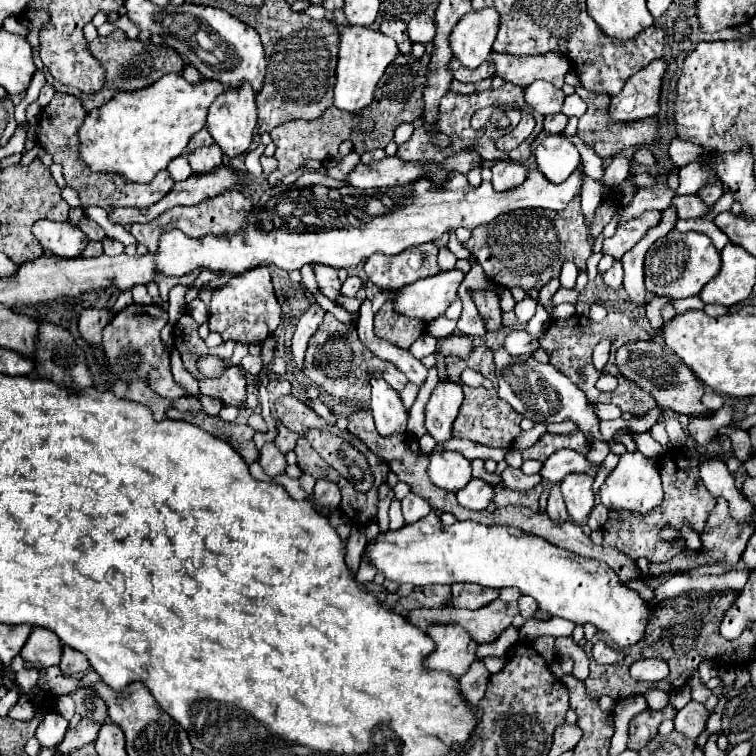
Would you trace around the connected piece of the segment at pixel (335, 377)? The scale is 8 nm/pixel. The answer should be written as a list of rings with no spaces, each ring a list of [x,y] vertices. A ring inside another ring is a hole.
[[[332,314],[324,316],[324,322],[320,328],[312,334],[308,340],[308,348],[304,354],[304,368],[302,372],[320,388],[324,388],[328,394],[334,396],[340,404],[358,404],[364,406],[370,400],[370,380],[382,378],[386,380],[396,392],[400,392],[406,384],[406,376],[390,362],[380,360],[374,356],[368,348],[348,348],[348,338],[358,338],[356,330],[350,330],[352,326],[336,320]]]

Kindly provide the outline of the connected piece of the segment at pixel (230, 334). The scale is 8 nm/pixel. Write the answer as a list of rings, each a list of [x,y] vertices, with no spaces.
[[[266,266],[246,272],[246,276],[234,276],[226,286],[214,290],[210,302],[208,326],[212,332],[220,332],[224,340],[256,344],[264,342],[280,324],[280,304],[274,296],[270,272]]]

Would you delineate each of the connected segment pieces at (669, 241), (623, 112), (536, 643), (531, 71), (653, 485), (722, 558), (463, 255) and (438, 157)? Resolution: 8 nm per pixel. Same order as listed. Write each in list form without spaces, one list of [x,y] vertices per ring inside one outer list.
[[[670,232],[662,240],[656,240],[646,254],[646,290],[658,296],[670,298],[690,298],[698,296],[700,290],[718,274],[720,252],[714,248],[712,240],[700,232]]]
[[[660,58],[636,72],[626,82],[622,92],[612,98],[610,116],[618,122],[632,122],[656,116],[660,110],[660,90],[666,66],[668,62]]]
[[[538,636],[532,640],[532,648],[550,664],[556,658],[554,652],[554,636]]]
[[[492,52],[490,60],[496,66],[496,76],[526,88],[534,80],[548,80],[554,86],[564,86],[564,76],[570,70],[570,64],[560,52],[546,52],[542,56],[510,56]]]
[[[640,452],[622,454],[620,462],[618,462],[618,468],[606,478],[598,496],[600,496],[600,502],[608,510],[634,510],[634,512],[642,512],[642,514],[650,512],[652,508],[656,508],[662,502],[662,496],[664,496],[656,460],[646,458]]]
[[[718,498],[718,504],[714,506],[708,524],[704,532],[700,534],[704,552],[714,558],[716,562],[726,562],[734,566],[748,544],[748,538],[754,534],[754,524],[742,522],[738,524],[730,516],[728,502],[724,498]]]
[[[454,231],[449,233],[450,238],[447,247],[458,259],[468,259],[471,253],[464,248],[455,235]]]
[[[416,128],[412,138],[398,146],[396,156],[406,162],[442,162],[448,148],[438,148],[430,140],[430,132],[426,128]]]

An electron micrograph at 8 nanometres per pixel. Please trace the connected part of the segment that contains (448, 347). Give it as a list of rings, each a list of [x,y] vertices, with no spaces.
[[[446,336],[438,348],[438,352],[442,356],[466,356],[470,354],[470,348],[472,348],[472,338],[470,336]]]

